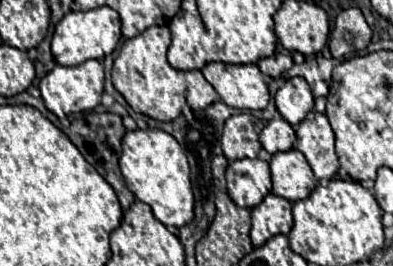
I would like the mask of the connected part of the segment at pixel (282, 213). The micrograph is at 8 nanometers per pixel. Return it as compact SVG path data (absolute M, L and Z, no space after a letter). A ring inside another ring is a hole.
M268 194L252 208L250 238L254 246L262 246L276 234L288 234L292 228L292 204L286 198Z

